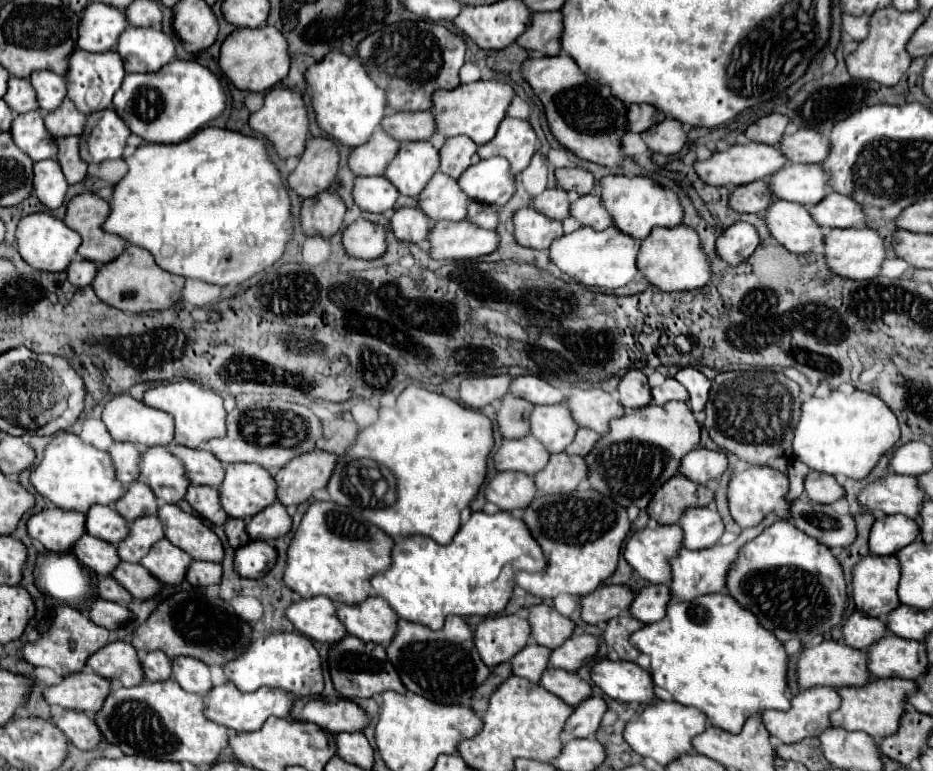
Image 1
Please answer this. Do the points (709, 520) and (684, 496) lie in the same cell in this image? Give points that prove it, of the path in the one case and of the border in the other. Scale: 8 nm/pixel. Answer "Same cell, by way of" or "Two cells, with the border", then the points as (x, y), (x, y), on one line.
Two cells, with the border (677, 524), (677, 522), (680, 520), (680, 517), (682, 516), (682, 513), (688, 507), (710, 506)

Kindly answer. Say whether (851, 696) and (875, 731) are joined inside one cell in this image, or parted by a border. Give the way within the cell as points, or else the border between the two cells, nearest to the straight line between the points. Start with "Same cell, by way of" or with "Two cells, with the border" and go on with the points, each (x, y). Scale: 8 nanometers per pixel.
Same cell, by way of (873, 714)

